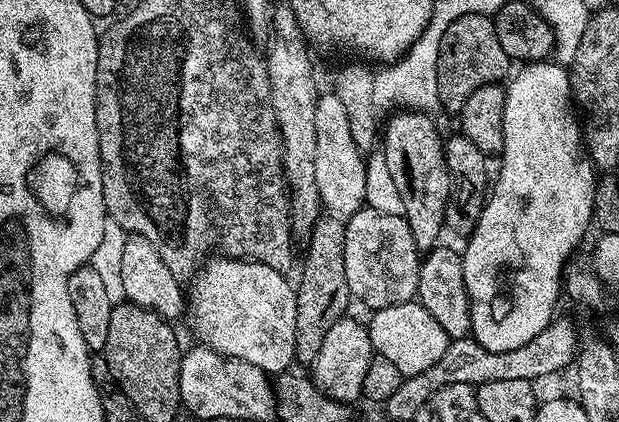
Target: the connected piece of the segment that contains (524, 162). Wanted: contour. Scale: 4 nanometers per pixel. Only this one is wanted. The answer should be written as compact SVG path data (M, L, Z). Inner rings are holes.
M525 63L505 89L502 164L489 191L483 213L463 249L463 280L471 302L471 337L492 353L521 349L551 324L560 292L562 266L591 225L596 168L587 154L576 113L569 71L559 63Z

